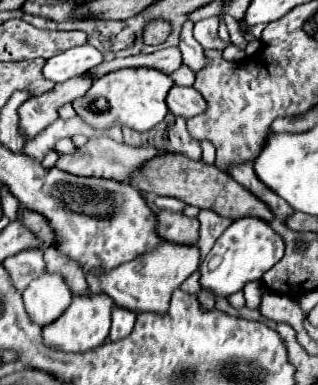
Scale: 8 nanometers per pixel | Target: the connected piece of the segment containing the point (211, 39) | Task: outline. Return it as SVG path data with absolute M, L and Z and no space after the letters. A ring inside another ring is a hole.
M205 18L195 22L193 28L193 36L195 40L205 48L205 50L225 50L227 46L231 46L231 42L225 42L217 36L217 28L219 28L219 18Z

